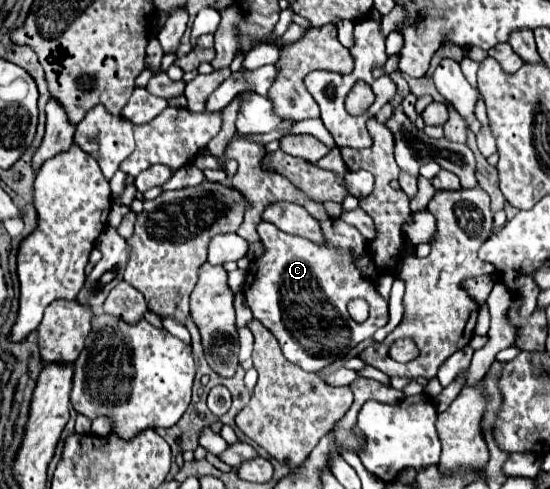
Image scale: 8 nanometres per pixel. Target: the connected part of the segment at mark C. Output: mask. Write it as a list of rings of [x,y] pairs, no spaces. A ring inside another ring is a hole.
[[[328,219],[320,225],[324,231],[326,245],[316,245],[308,239],[288,235],[288,233],[280,231],[278,227],[274,227],[272,223],[262,221],[258,225],[258,235],[264,243],[264,255],[250,263],[244,283],[244,297],[252,309],[252,315],[258,321],[262,321],[264,327],[268,327],[272,331],[272,335],[278,339],[280,347],[282,347],[284,357],[310,373],[318,373],[324,367],[332,365],[332,361],[344,357],[352,347],[356,347],[364,339],[370,339],[376,333],[376,329],[380,329],[388,323],[388,303],[380,297],[374,283],[364,279],[358,273],[358,269],[354,267],[354,263],[348,257],[350,249],[356,253],[366,251],[366,243],[368,243],[366,237],[362,237],[358,233],[358,229],[352,229],[352,225],[348,225],[340,219],[334,219],[334,221]],[[358,297],[366,299],[366,303],[370,305],[370,315],[364,323],[354,321],[348,313],[348,303]]]

